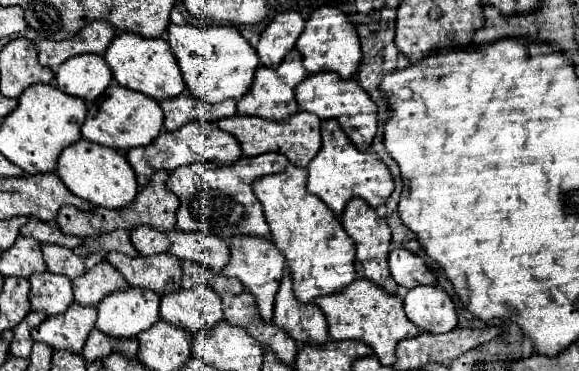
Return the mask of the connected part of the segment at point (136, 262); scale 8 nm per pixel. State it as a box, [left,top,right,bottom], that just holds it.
[105,254,181,296]

